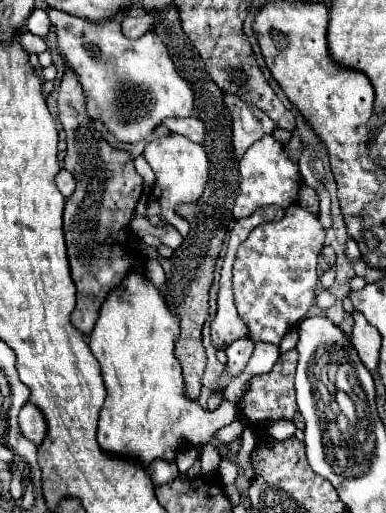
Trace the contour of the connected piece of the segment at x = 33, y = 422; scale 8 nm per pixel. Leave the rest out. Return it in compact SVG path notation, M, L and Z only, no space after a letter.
M32 404L22 406L20 414L18 414L18 426L20 426L20 434L24 438L28 438L32 444L40 444L46 436L46 422L40 414L40 410Z

